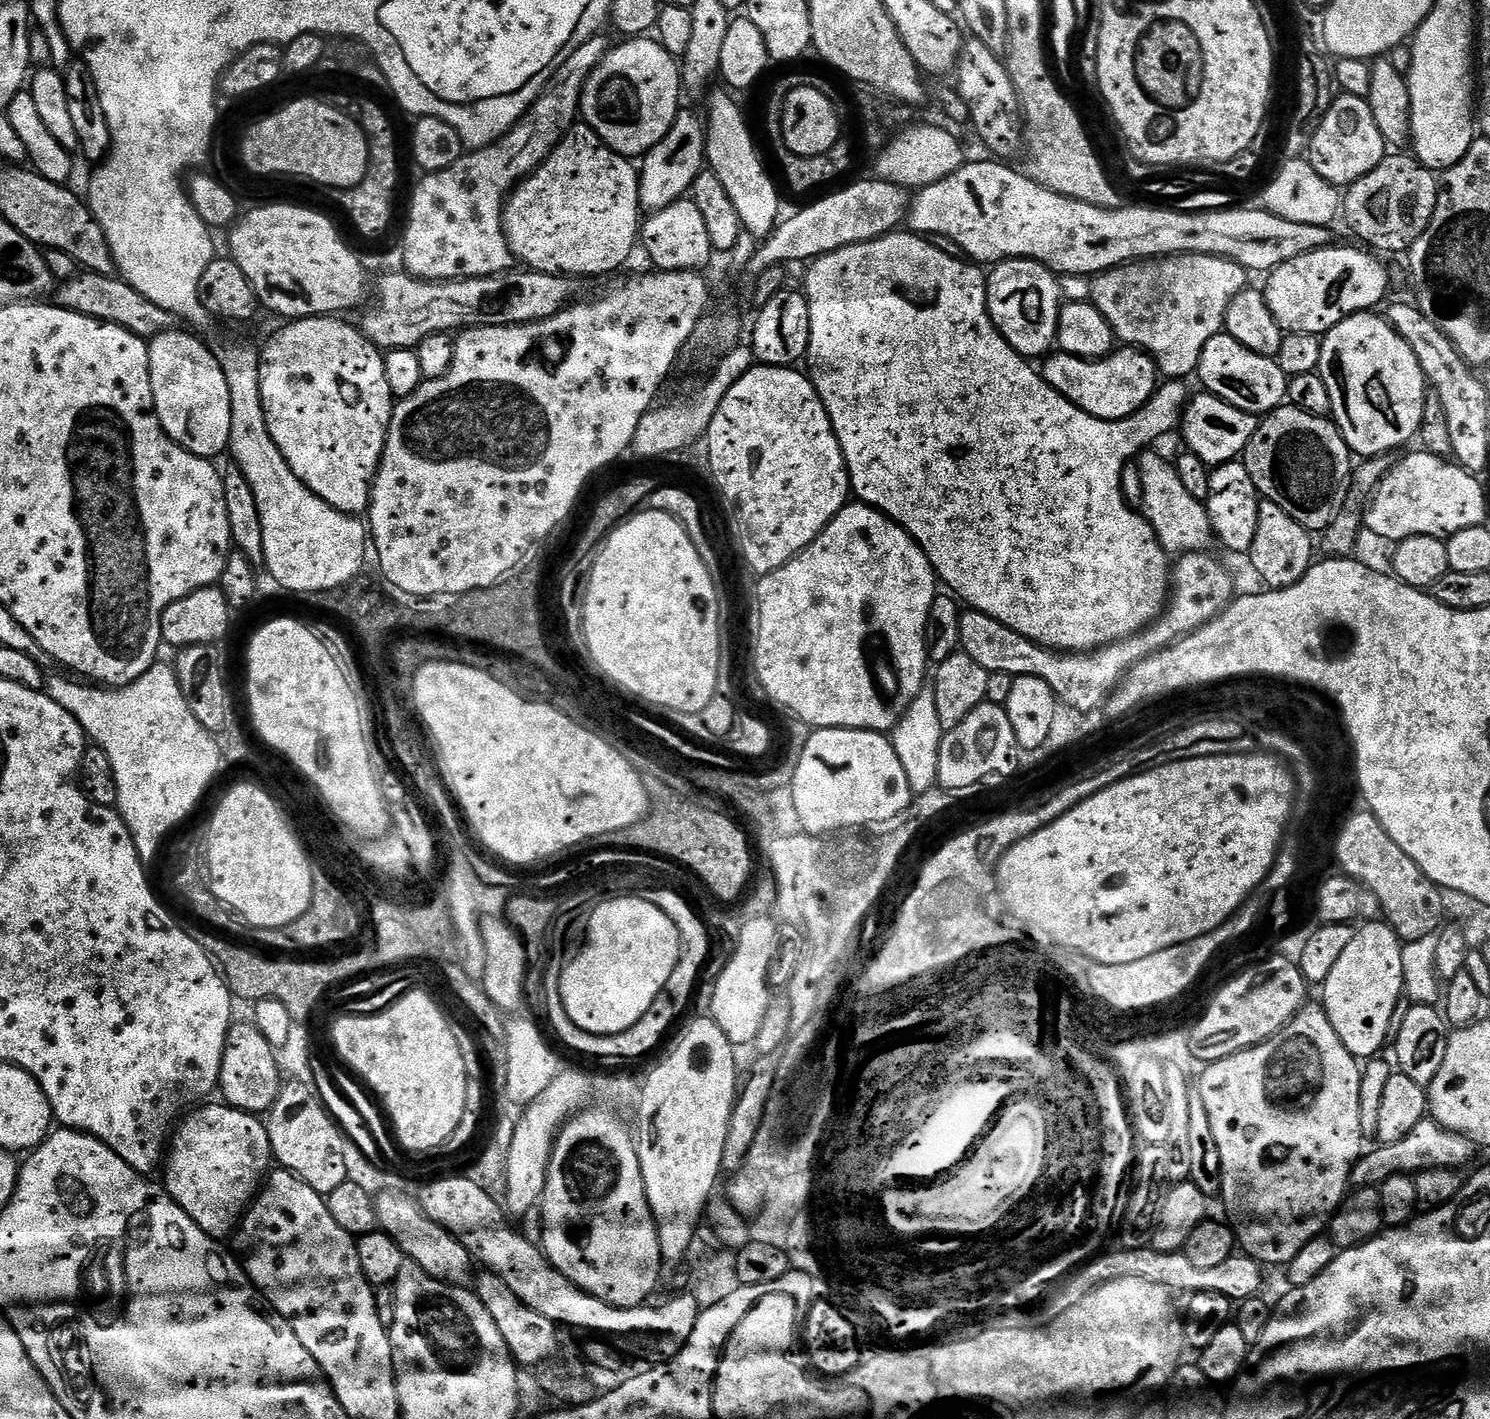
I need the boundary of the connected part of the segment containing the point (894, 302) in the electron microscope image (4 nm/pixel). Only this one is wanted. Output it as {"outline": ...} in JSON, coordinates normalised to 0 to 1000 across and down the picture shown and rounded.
{"outline":[[[601,162],[597,166],[591,166],[588,169],[580,170],[578,172],[568,173],[567,175],[561,175],[550,180],[542,187],[542,192],[540,195],[538,205],[544,216],[544,241],[542,242],[542,249],[541,252],[542,264],[544,266],[546,275],[554,289],[554,292],[558,298],[560,306],[564,312],[564,316],[566,321],[566,327],[569,330],[569,340],[574,352],[578,355],[583,355],[585,358],[593,362],[597,366],[607,372],[615,381],[615,384],[621,390],[621,393],[625,396],[626,400],[628,403],[630,411],[634,412],[638,419],[644,421],[650,429],[662,433],[675,441],[678,441],[683,447],[691,450],[694,453],[700,455],[701,457],[707,457],[712,459],[732,459],[734,457],[740,457],[742,454],[747,454],[748,451],[754,451],[756,448],[761,448],[763,445],[770,443],[774,437],[778,435],[781,431],[785,419],[785,392],[782,389],[781,385],[776,378],[774,371],[768,364],[760,356],[756,354],[753,348],[753,331],[754,328],[758,326],[763,320],[768,318],[771,315],[770,310],[776,310],[778,307],[781,307],[783,304],[787,304],[793,301],[795,288],[799,281],[797,270],[791,267],[787,266],[779,270],[774,277],[773,280],[762,291],[758,292],[752,296],[742,297],[740,295],[732,293],[729,289],[725,288],[721,283],[715,281],[710,275],[707,274],[701,268],[700,264],[692,259],[691,254],[688,252],[683,250],[672,238],[672,235],[667,230],[666,222],[663,221],[663,199],[662,192],[660,188],[652,185],[648,185],[644,180],[638,180],[636,178],[633,178],[631,175],[628,175],[628,171],[623,171],[619,166],[613,165],[609,162]]]}

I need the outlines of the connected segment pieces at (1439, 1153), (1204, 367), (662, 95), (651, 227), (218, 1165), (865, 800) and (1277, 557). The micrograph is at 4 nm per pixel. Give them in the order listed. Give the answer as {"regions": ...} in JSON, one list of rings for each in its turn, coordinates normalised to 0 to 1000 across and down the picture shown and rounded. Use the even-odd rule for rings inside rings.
{"regions":[[[[957,788],[949,794],[943,801],[938,802],[937,805],[926,806],[923,810],[916,811],[907,823],[906,832],[908,838],[923,837],[930,830],[950,827],[958,823],[976,823],[979,824],[988,815],[989,804],[982,798],[975,798],[964,789]]],[[[819,235],[809,241],[804,260],[804,266],[809,274],[817,280],[826,283],[834,290],[850,292],[862,284],[864,278],[865,265],[858,258],[853,251],[842,249],[831,241],[828,237]]],[[[421,27],[414,32],[409,33],[408,37],[399,47],[396,55],[392,58],[392,66],[389,70],[389,79],[391,87],[403,95],[408,104],[422,111],[432,111],[436,106],[452,89],[452,83],[458,78],[458,57],[456,55],[457,46],[454,40],[451,39],[443,32],[440,27]]],[[[463,140],[456,141],[444,148],[437,150],[432,156],[430,161],[429,171],[431,173],[431,178],[432,175],[433,179],[438,183],[437,188],[444,192],[463,192],[470,190],[472,190],[472,186],[477,180],[479,180],[479,175],[477,171],[477,164],[474,163],[474,156],[471,154],[471,151],[469,149],[468,145],[466,145],[466,142]]],[[[147,777],[140,781],[132,780],[120,790],[109,827],[109,837],[115,846],[139,871],[150,875],[158,869],[166,849],[181,828],[184,815],[180,796],[174,786]]],[[[579,513],[547,514],[538,529],[531,555],[538,582],[542,588],[561,586],[563,584],[574,584],[577,581],[593,581],[601,575],[606,576],[613,562],[598,521],[593,516],[581,516]]],[[[846,352],[844,359],[844,374],[842,376],[840,387],[836,390],[836,395],[840,397],[842,402],[846,405],[846,412],[852,415],[865,414],[870,412],[882,397],[881,393],[881,376],[877,375],[860,357]]]]}

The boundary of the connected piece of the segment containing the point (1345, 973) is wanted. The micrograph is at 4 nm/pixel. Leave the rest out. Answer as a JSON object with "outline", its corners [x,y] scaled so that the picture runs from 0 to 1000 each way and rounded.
{"outline":[[[931,650],[926,651],[915,651],[908,656],[906,667],[901,669],[898,678],[895,678],[895,684],[893,684],[893,689],[887,694],[887,707],[889,714],[893,717],[893,723],[895,723],[895,729],[901,732],[901,737],[906,740],[911,746],[921,746],[929,735],[933,733],[933,717],[936,715],[936,709],[942,702],[942,690],[941,689],[941,663]]]}

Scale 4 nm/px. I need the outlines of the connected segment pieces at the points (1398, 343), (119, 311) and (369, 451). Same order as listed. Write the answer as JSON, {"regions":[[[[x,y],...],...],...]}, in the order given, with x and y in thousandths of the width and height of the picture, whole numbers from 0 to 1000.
{"regions":[[[[923,219],[909,220],[906,224],[903,224],[901,227],[898,227],[896,230],[889,235],[887,237],[887,252],[886,253],[885,263],[887,269],[890,269],[890,275],[893,275],[893,286],[894,287],[893,295],[895,297],[899,305],[902,307],[902,310],[905,312],[908,319],[913,323],[928,322],[930,320],[934,320],[936,316],[942,314],[944,310],[950,311],[953,304],[953,298],[954,297],[956,280],[957,278],[957,268],[956,267],[956,261],[952,255],[952,252],[949,252],[949,247],[946,247],[946,244],[940,237],[940,235],[928,222],[923,223]]],[[[54,191],[48,195],[37,201],[34,209],[34,214],[39,217],[44,217],[52,221],[58,221],[64,226],[68,226],[77,230],[82,230],[91,237],[101,238],[107,234],[117,232],[119,224],[111,218],[109,218],[104,213],[101,213],[98,207],[93,207],[90,202],[87,202],[80,194],[72,195],[65,192]]],[[[207,223],[204,226],[197,226],[191,228],[191,231],[188,231],[180,240],[180,243],[174,248],[174,277],[176,278],[176,289],[179,292],[179,297],[181,303],[181,309],[189,317],[195,331],[207,345],[213,351],[216,351],[221,357],[224,357],[228,361],[234,362],[244,362],[247,360],[247,355],[250,352],[250,341],[252,339],[252,332],[255,330],[255,323],[259,314],[260,301],[264,287],[264,280],[262,275],[262,269],[259,269],[259,258],[256,246],[249,242],[244,237],[244,234],[238,228],[233,228],[233,225],[221,223]]]]}

